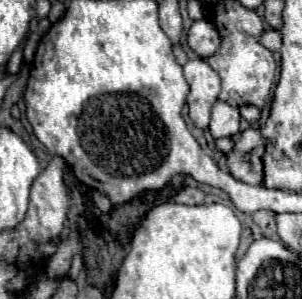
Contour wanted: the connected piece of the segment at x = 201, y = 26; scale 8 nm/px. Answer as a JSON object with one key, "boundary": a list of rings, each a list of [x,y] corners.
{"boundary":[[[201,19],[201,21],[193,21],[189,33],[187,33],[187,45],[191,47],[191,51],[203,59],[211,57],[217,49],[219,49],[219,35],[217,29]]]}

